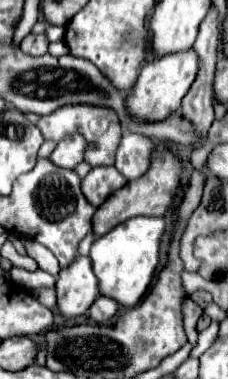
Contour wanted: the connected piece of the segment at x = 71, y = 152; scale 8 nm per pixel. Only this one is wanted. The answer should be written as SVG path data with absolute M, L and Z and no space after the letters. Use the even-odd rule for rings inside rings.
M82 136L66 138L66 140L58 142L58 146L54 148L54 152L50 154L50 160L52 160L52 164L56 164L60 168L74 170L74 166L82 162L84 146L86 146L86 142L84 142Z

